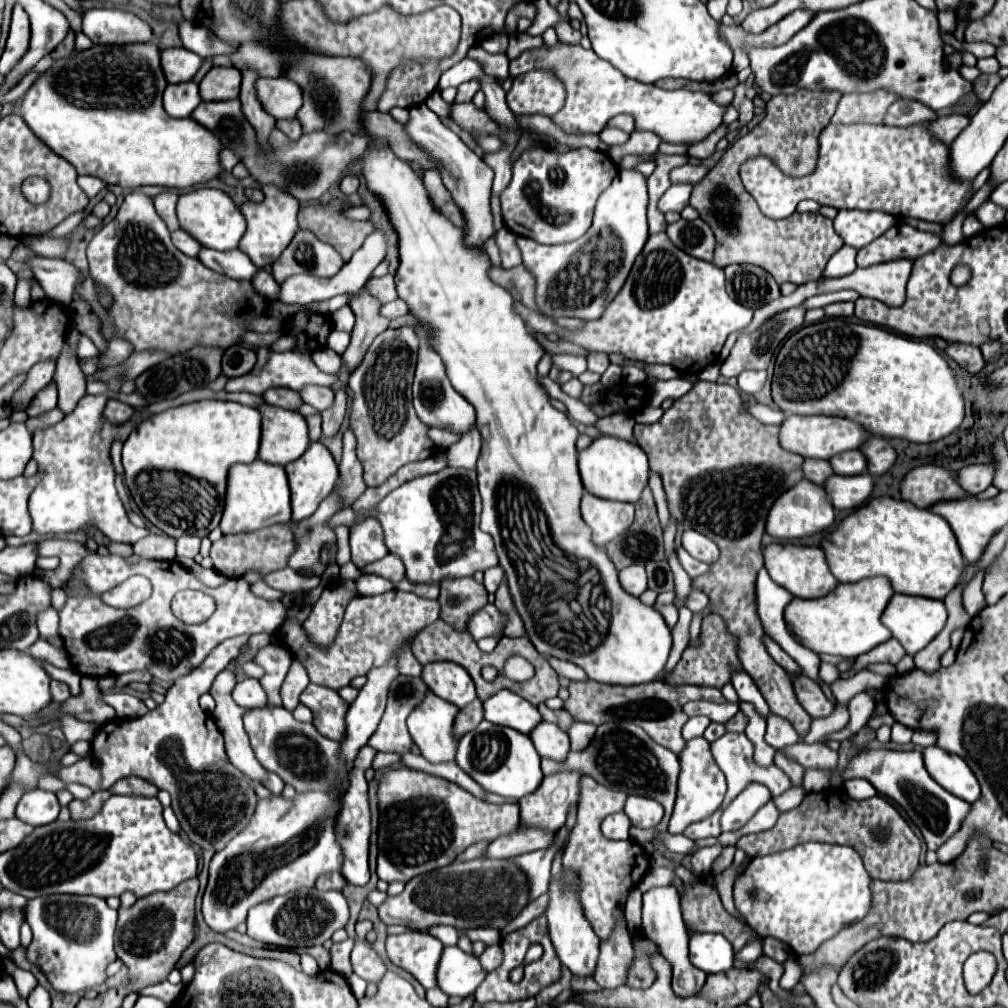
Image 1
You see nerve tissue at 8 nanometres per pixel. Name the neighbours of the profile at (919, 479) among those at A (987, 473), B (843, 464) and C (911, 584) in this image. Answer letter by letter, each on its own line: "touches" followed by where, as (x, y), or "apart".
A: touches (961, 484)
B: apart
C: touches (914, 504)

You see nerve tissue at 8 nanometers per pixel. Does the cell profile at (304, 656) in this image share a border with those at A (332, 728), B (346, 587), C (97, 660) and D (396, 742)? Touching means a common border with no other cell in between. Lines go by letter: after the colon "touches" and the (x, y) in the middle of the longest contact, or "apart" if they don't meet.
A: touches (324, 686)
B: touches (336, 628)
C: touches (280, 624)
D: touches (409, 675)

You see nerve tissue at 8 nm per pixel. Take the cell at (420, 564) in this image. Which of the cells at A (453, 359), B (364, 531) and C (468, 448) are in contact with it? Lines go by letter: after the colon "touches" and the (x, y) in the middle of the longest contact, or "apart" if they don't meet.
A: touches (485, 531)
B: touches (382, 531)
C: touches (462, 466)

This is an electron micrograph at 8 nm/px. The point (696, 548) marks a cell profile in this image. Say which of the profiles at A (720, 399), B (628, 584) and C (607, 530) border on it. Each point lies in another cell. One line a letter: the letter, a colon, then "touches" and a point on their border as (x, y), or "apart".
A: touches (708, 537)
B: apart
C: apart

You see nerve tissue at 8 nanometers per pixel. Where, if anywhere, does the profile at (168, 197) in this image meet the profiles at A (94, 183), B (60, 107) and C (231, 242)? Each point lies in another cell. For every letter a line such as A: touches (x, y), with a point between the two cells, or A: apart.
A: apart
B: touches (170, 188)
C: touches (175, 210)

